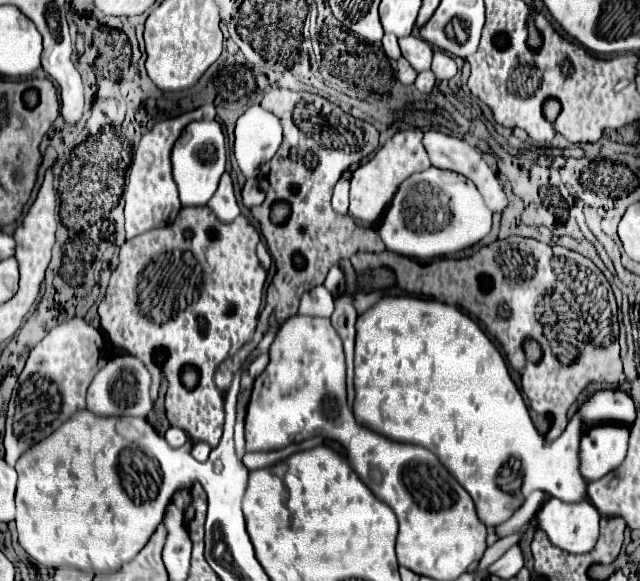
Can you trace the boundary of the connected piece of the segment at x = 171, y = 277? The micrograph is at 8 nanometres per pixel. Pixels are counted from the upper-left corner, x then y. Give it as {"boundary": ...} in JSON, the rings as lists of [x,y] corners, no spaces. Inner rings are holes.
{"boundary":[[[208,206],[182,208],[170,226],[144,232],[122,244],[120,264],[98,306],[102,332],[112,346],[128,354],[138,354],[150,366],[154,374],[154,400],[158,398],[160,378],[168,380],[164,406],[170,424],[182,428],[196,440],[208,442],[212,448],[218,446],[224,426],[224,394],[214,384],[214,372],[222,360],[236,354],[252,338],[260,314],[266,270],[256,256],[258,242],[260,234],[246,216],[220,222]],[[158,352],[166,354],[162,364],[156,362]]]}

